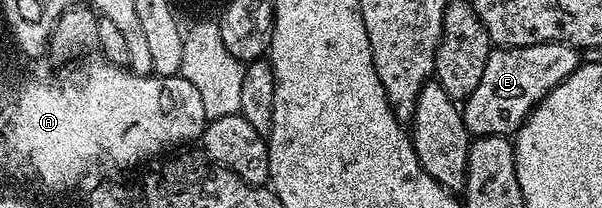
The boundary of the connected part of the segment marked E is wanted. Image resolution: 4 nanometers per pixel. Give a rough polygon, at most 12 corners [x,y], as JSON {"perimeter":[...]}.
{"perimeter":[[579,48],[491,50],[464,101],[471,136],[513,136]]}

